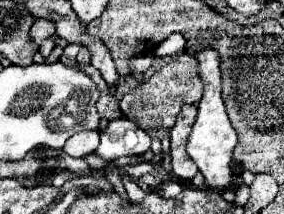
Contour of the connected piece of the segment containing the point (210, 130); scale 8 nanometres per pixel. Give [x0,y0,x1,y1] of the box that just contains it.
[187,49,237,189]

